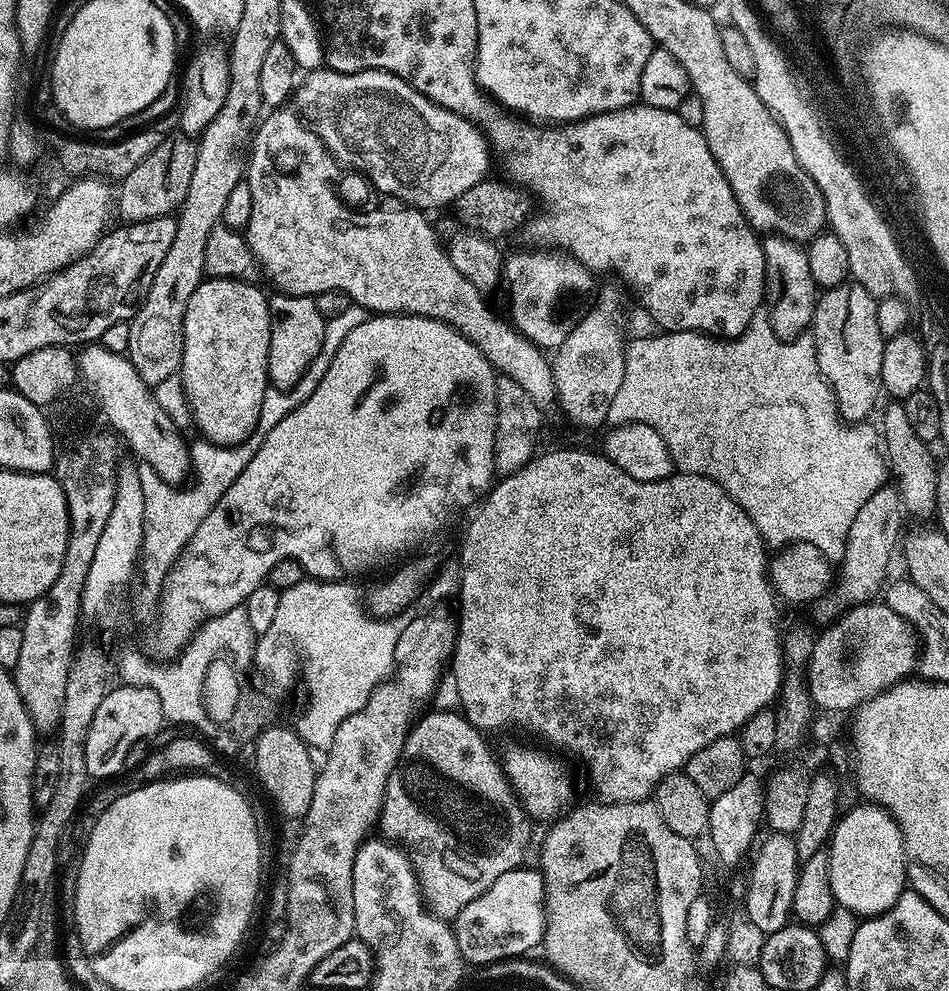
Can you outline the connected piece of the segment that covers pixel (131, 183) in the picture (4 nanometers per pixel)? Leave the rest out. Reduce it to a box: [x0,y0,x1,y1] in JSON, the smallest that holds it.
[114,134,197,224]

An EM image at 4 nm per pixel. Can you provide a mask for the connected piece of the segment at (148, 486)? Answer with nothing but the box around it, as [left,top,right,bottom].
[138,338,338,600]

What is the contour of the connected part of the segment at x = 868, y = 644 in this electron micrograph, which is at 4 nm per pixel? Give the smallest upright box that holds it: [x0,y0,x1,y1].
[806,602,918,713]

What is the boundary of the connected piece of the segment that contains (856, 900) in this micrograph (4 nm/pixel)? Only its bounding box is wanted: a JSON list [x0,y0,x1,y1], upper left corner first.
[827,802,906,917]

